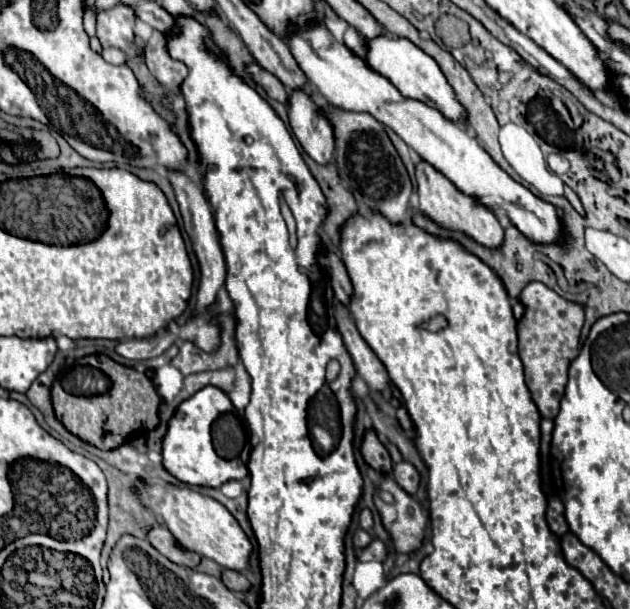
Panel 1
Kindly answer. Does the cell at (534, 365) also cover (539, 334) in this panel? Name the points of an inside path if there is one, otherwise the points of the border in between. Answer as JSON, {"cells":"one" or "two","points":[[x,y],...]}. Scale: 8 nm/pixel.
{"cells":"one","points":[[525,358],[536,345]]}

